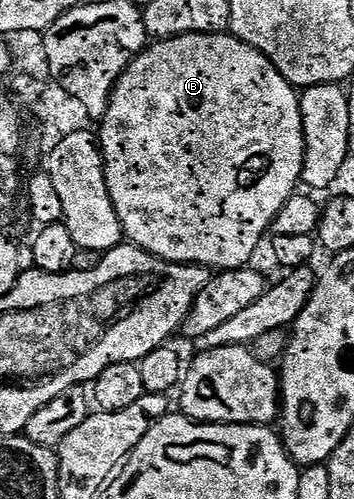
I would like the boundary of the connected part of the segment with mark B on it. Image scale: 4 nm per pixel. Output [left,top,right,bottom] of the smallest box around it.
[96,34,304,272]

